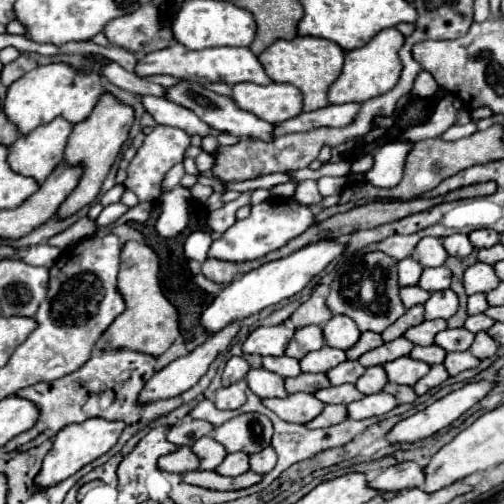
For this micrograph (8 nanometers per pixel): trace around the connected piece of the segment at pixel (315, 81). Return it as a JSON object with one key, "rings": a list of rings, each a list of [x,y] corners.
{"rings":[[[295,37],[291,41],[279,39],[271,43],[261,55],[259,61],[265,67],[267,75],[275,83],[291,83],[303,93],[303,111],[315,111],[327,107],[327,89],[339,77],[343,67],[343,51],[339,45],[319,37]]]}

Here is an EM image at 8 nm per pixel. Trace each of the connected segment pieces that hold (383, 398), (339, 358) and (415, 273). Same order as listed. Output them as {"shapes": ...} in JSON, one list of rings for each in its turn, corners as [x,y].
{"shapes":[[[[373,393],[363,397],[361,401],[353,401],[347,405],[347,415],[351,419],[367,419],[367,417],[375,417],[375,415],[385,415],[391,409],[395,409],[399,403],[395,397],[387,395],[387,393]]],[[[325,345],[325,347],[317,349],[317,351],[307,353],[301,359],[301,371],[305,371],[305,373],[325,373],[325,371],[333,369],[335,365],[343,363],[345,359],[347,359],[345,351]]],[[[413,257],[401,259],[399,261],[399,285],[401,287],[417,285],[419,283],[419,277],[421,277],[421,271],[423,271],[423,267]]]]}

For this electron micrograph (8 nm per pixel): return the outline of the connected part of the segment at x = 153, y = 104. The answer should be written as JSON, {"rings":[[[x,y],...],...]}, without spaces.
{"rings":[[[139,95],[139,99],[141,99],[143,107],[151,113],[155,123],[159,123],[159,125],[179,127],[187,135],[199,135],[199,137],[223,135],[223,133],[219,133],[219,129],[211,129],[211,125],[203,125],[203,121],[199,121],[199,117],[195,117],[195,113],[191,113],[191,109],[183,109],[181,105],[175,105],[173,101],[167,101],[163,97],[147,97],[147,95]]]}

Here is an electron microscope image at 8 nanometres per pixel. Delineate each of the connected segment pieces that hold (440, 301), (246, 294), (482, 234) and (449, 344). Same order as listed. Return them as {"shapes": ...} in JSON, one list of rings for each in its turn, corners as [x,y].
{"shapes":[[[[451,289],[431,293],[425,303],[425,319],[449,319],[457,311],[457,295]]],[[[327,239],[327,241],[319,241],[319,243],[311,243],[303,249],[299,249],[297,253],[289,255],[289,257],[283,257],[283,259],[277,259],[277,261],[271,261],[271,263],[265,263],[261,265],[259,269],[253,269],[241,277],[237,277],[233,283],[225,285],[221,289],[221,293],[213,299],[213,303],[205,309],[205,313],[201,313],[199,317],[199,325],[203,327],[203,331],[207,333],[217,333],[221,331],[223,327],[227,327],[229,323],[235,323],[235,321],[241,321],[249,315],[255,315],[259,313],[261,309],[269,307],[269,305],[275,305],[283,299],[289,299],[293,297],[295,293],[299,293],[317,273],[321,273],[335,257],[339,257],[345,249],[345,243],[339,243],[339,241],[333,241],[333,239]]],[[[477,229],[469,233],[469,241],[473,243],[475,249],[483,249],[483,247],[491,247],[495,243],[499,243],[499,233],[493,229]]],[[[445,329],[435,335],[435,343],[449,351],[467,351],[473,343],[475,335],[467,329]]]]}

